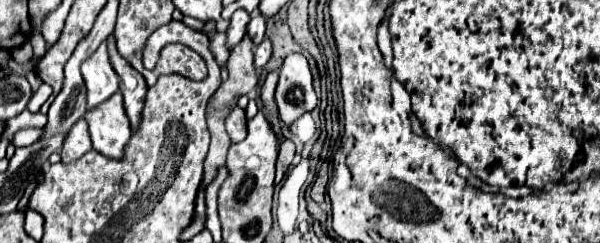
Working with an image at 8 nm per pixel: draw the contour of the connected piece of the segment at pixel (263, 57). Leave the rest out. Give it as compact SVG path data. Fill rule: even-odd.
M265 39L259 47L255 47L255 59L253 59L253 65L257 69L257 73L263 69L263 65L269 61L271 57L271 41Z

